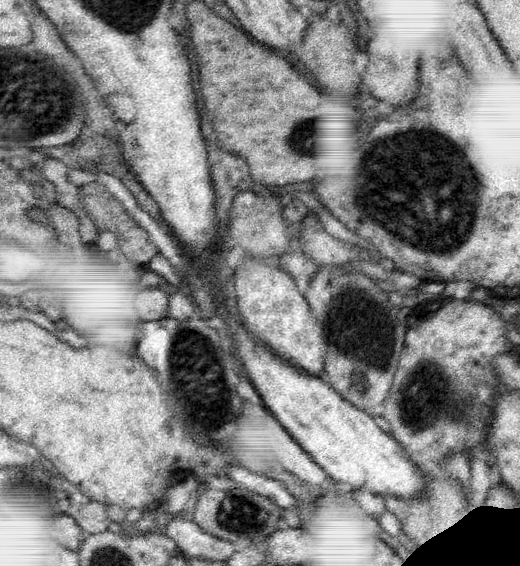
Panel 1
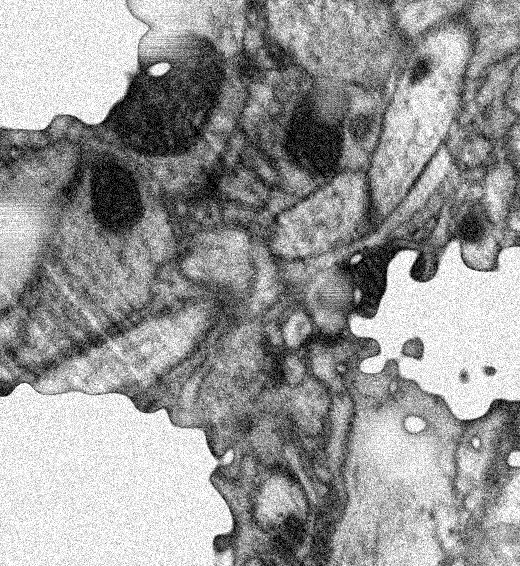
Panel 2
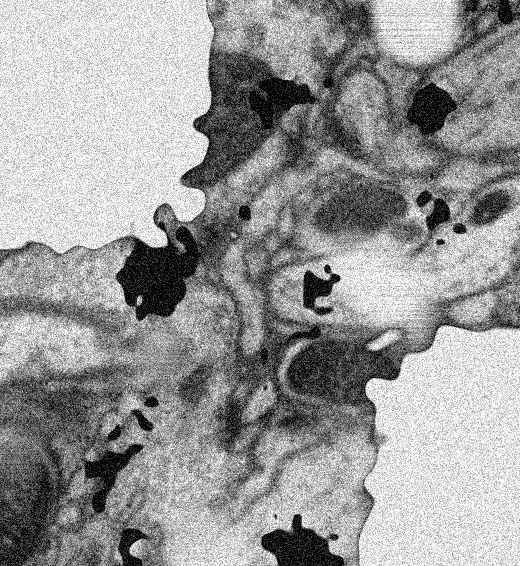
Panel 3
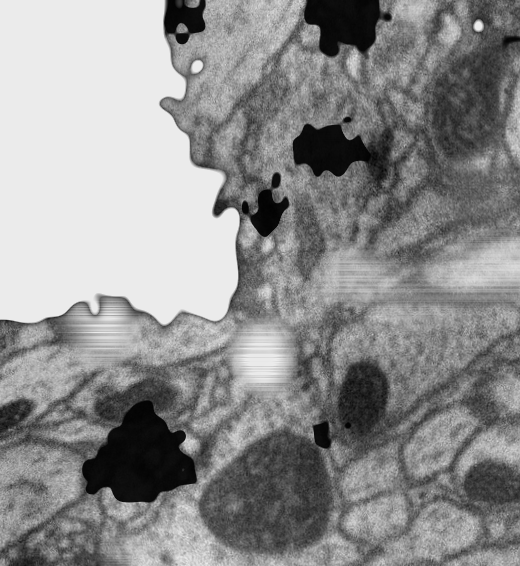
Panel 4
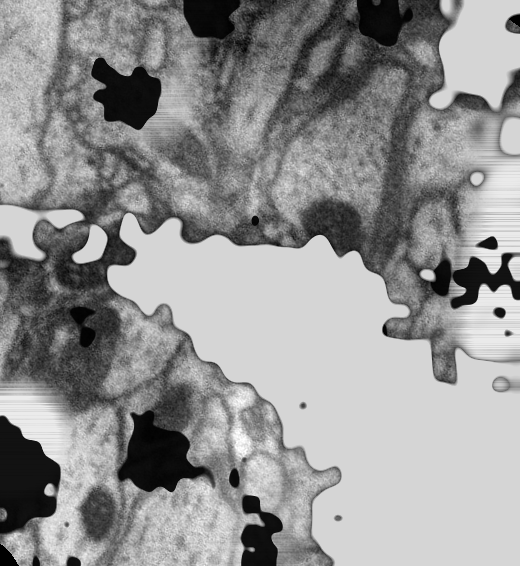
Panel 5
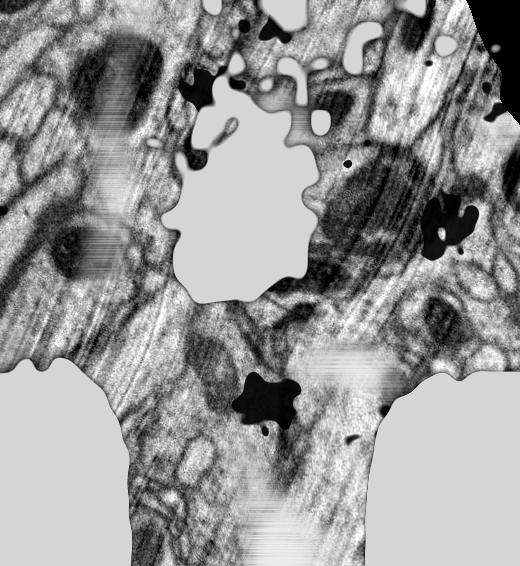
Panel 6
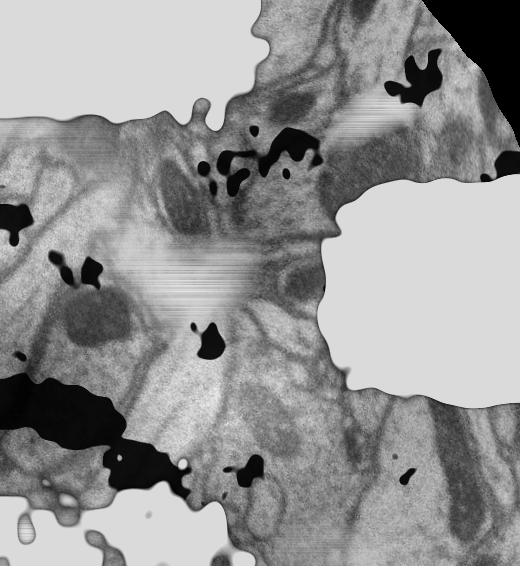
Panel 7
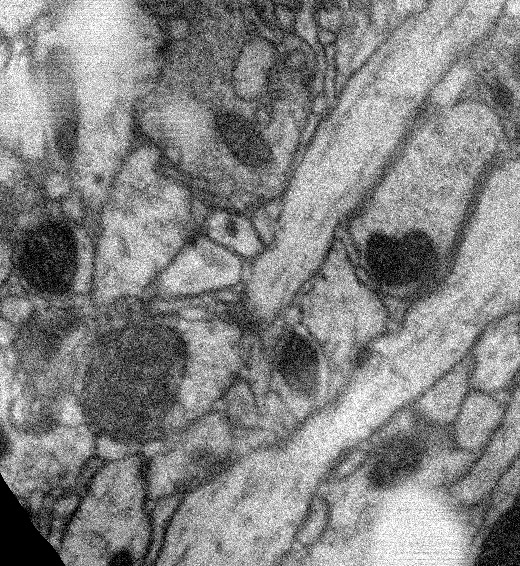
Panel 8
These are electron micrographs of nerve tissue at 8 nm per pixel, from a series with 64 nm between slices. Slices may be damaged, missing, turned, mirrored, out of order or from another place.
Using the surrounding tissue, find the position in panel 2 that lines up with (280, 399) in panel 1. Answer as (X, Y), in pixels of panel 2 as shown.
(380, 212)

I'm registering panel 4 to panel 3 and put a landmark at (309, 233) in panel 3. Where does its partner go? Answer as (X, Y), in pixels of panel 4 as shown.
(201, 383)

